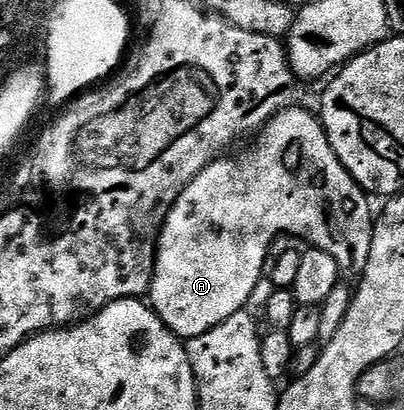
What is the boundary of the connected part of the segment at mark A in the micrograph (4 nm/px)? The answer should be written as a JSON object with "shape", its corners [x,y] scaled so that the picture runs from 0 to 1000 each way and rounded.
{"shape":[[[745,259],[705,263],[641,320],[621,349],[626,351],[616,366],[537,383],[535,390],[527,390],[498,415],[463,449],[450,473],[443,473],[443,483],[433,488],[433,498],[416,517],[406,551],[399,556],[389,595],[386,649],[379,654],[376,698],[369,702],[364,722],[371,749],[386,768],[450,829],[470,829],[493,822],[495,815],[507,815],[530,802],[545,785],[557,785],[562,776],[572,776],[574,766],[604,759],[624,739],[626,712],[658,671],[671,629],[671,607],[688,576],[718,573],[752,598],[819,620],[819,629],[829,629],[837,656],[851,671],[856,663],[859,671],[874,673],[874,678],[889,678],[901,668],[908,629],[918,629],[918,580],[923,578],[928,517],[913,510],[916,480],[884,451],[874,427],[839,395],[839,385],[829,376],[802,312],[795,310],[792,290],[777,276],[772,283],[770,276],[752,273]]]}

